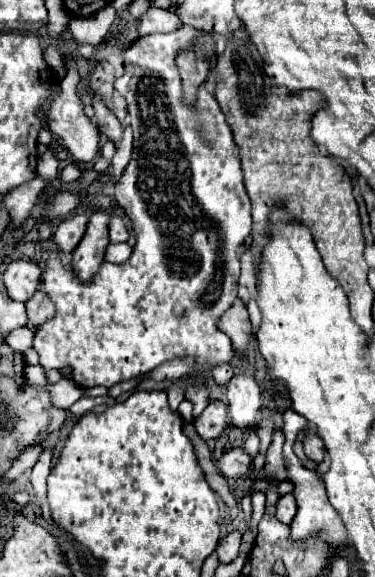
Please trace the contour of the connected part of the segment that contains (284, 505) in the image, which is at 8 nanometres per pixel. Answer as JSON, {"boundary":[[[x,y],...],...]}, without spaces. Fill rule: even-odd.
{"boundary":[[[288,493],[288,495],[282,495],[282,499],[278,499],[278,507],[276,507],[276,519],[284,525],[290,525],[292,519],[296,515],[296,501],[294,501],[294,495]]]}

